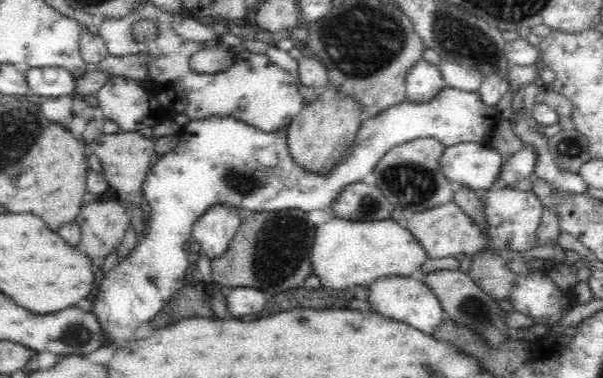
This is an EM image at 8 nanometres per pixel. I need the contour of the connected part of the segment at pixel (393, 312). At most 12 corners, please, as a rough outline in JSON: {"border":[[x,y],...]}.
{"border":[[383,276],[366,303],[432,335],[445,317],[422,280]]}

